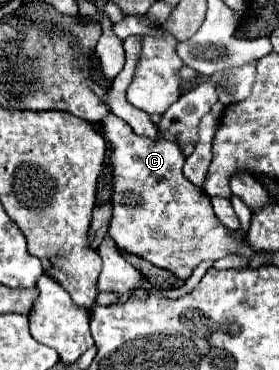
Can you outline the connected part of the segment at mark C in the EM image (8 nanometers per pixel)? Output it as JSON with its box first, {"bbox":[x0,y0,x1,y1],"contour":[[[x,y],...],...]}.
{"bbox":[99,112,257,280],"contour":[[[109,112],[99,126],[113,148],[113,218],[109,222],[109,236],[119,248],[137,254],[159,268],[171,270],[181,280],[187,280],[203,260],[219,260],[229,254],[251,260],[251,256],[257,254],[243,248],[245,240],[235,240],[235,232],[219,224],[211,198],[183,176],[181,168],[185,156],[177,142],[161,136],[157,140],[139,136],[113,112]]]}

